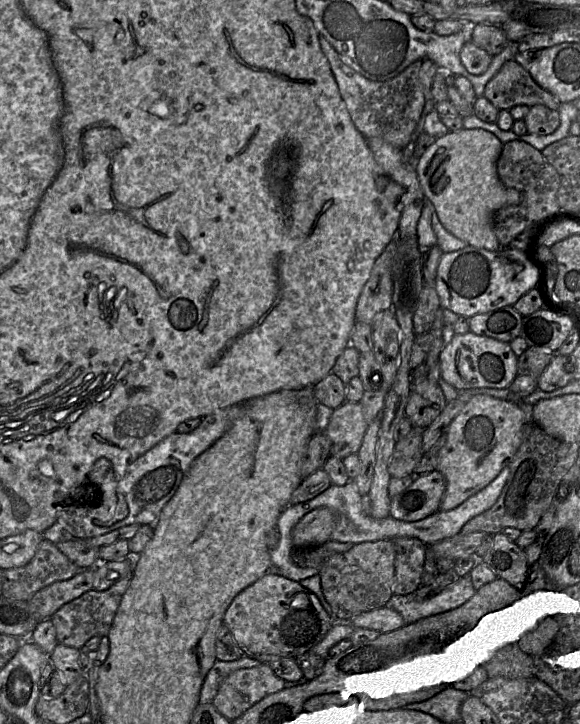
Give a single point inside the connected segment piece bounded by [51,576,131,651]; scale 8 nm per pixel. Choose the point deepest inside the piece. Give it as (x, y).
(90, 616)

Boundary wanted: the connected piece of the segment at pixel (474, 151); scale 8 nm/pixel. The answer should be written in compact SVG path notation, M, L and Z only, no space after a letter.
M461 129L437 138L437 140L415 160L415 169L425 197L429 200L443 227L469 246L498 251L502 247L493 230L494 213L505 206L518 205L521 193L506 187L499 179L497 162L503 143L493 133L484 129Z

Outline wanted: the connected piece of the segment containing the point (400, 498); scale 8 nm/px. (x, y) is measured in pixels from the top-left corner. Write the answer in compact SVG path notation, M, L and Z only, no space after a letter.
M441 472L415 476L413 483L391 498L390 516L402 523L416 524L435 517L446 491L446 480Z

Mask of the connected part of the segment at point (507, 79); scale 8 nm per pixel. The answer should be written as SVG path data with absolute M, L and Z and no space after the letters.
M515 59L506 62L487 83L483 97L499 110L509 110L518 105L544 105L558 110L561 105L554 95L536 83Z

